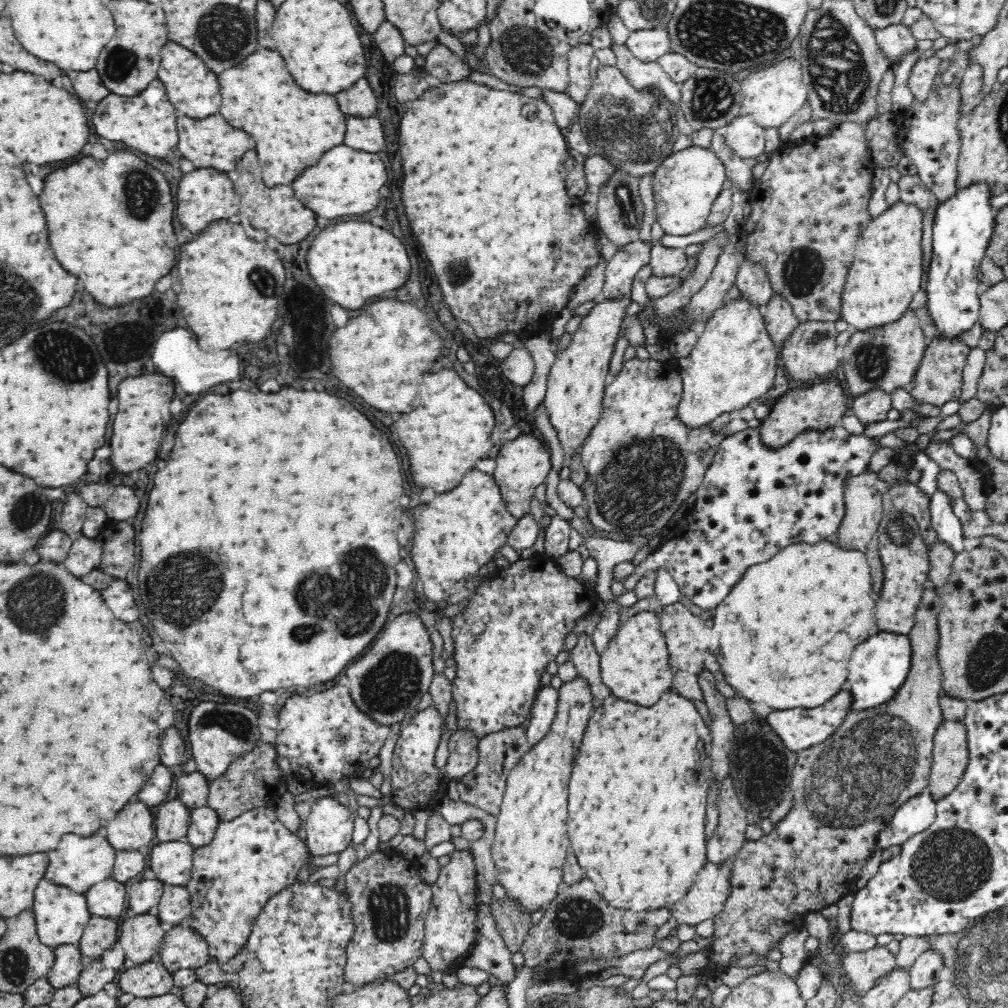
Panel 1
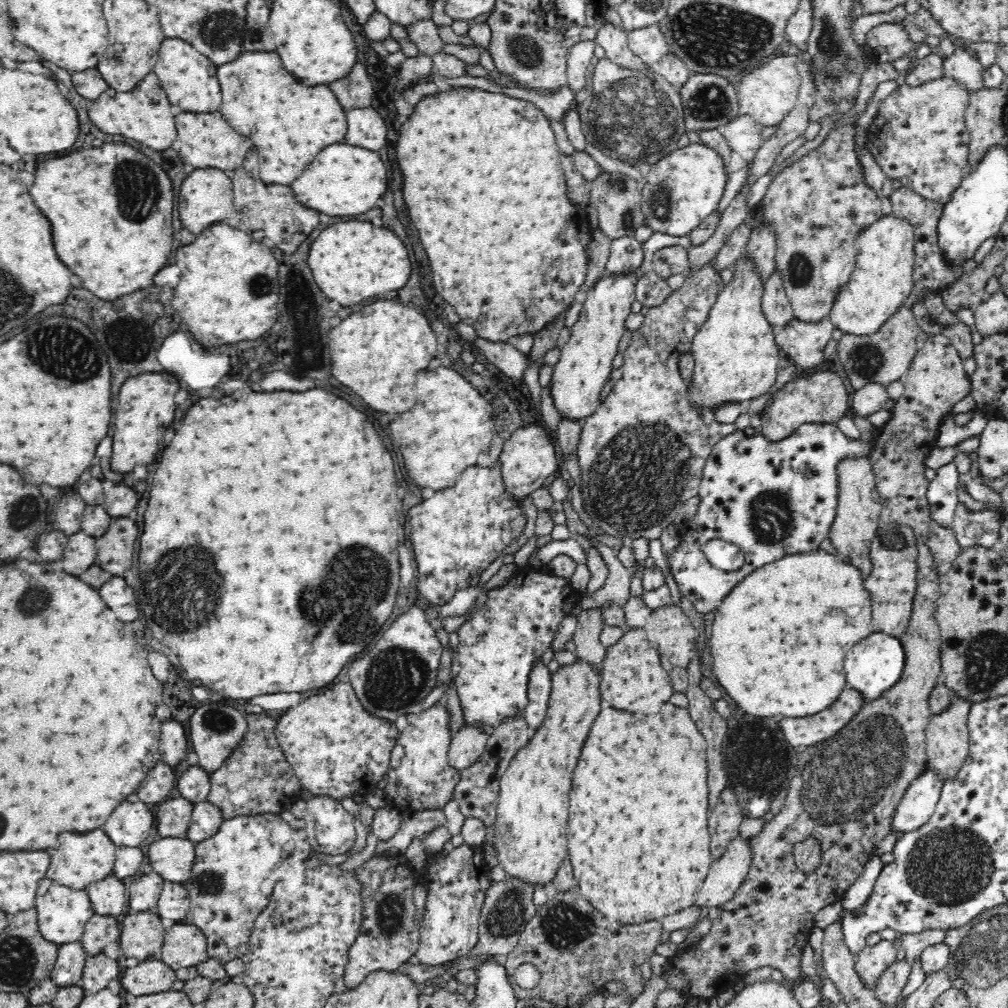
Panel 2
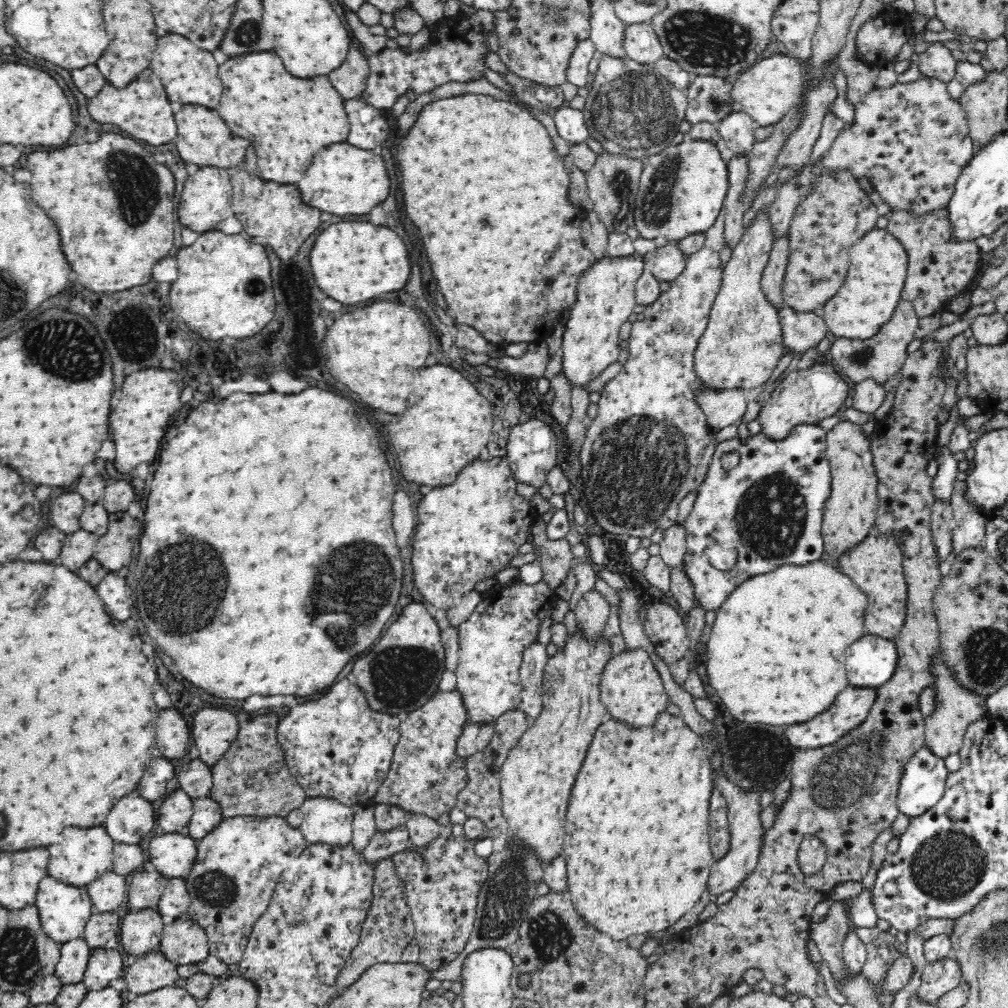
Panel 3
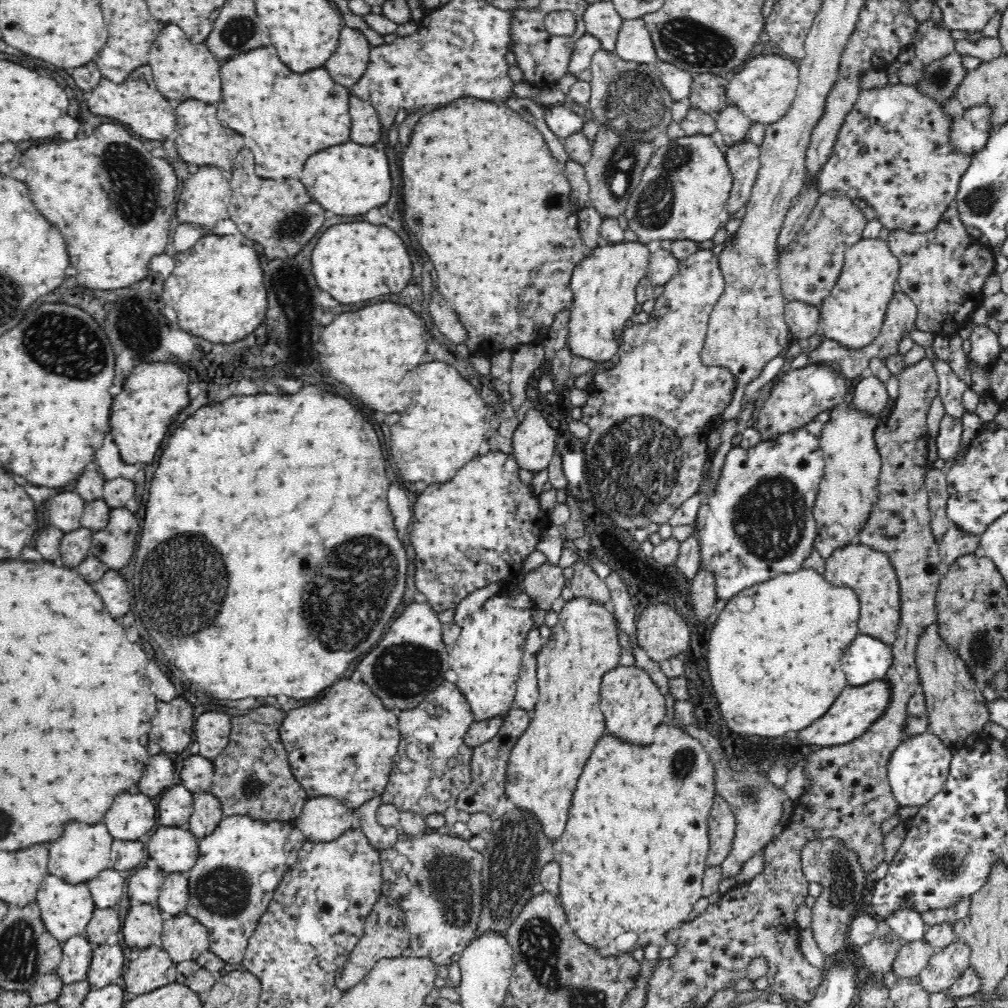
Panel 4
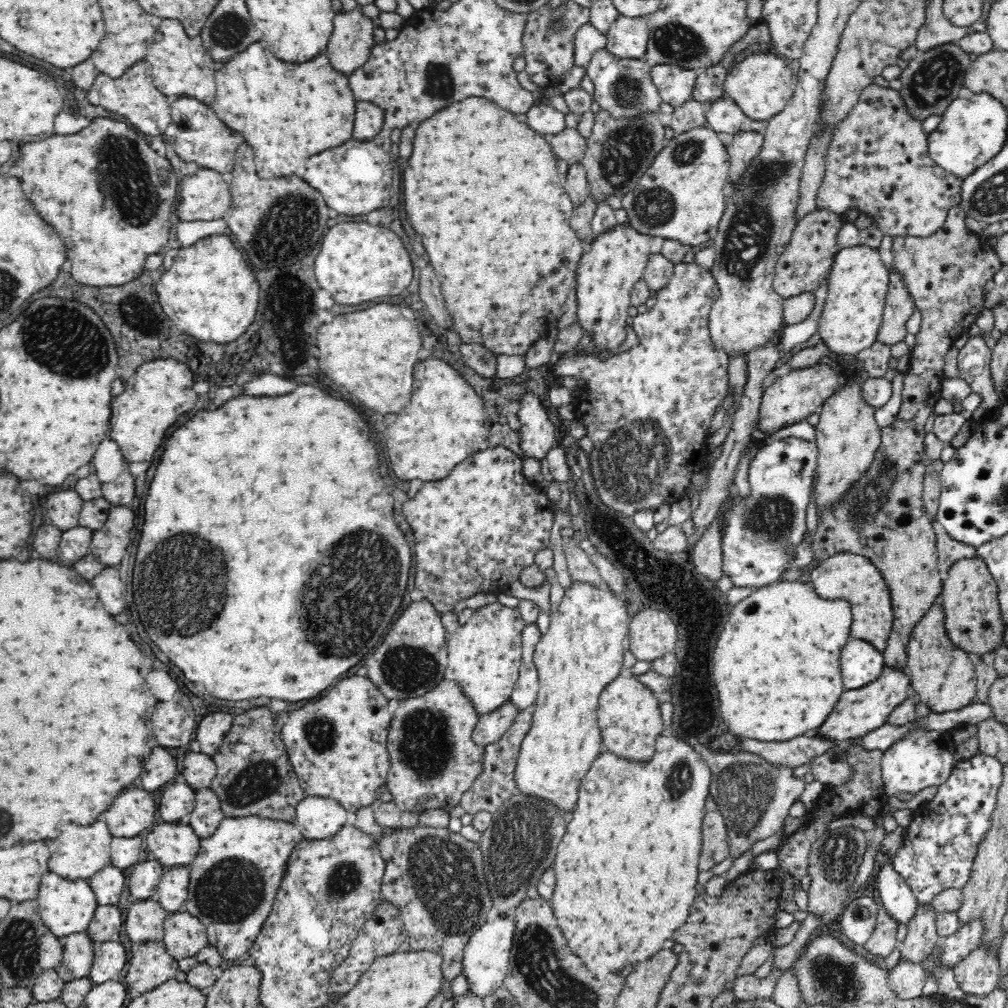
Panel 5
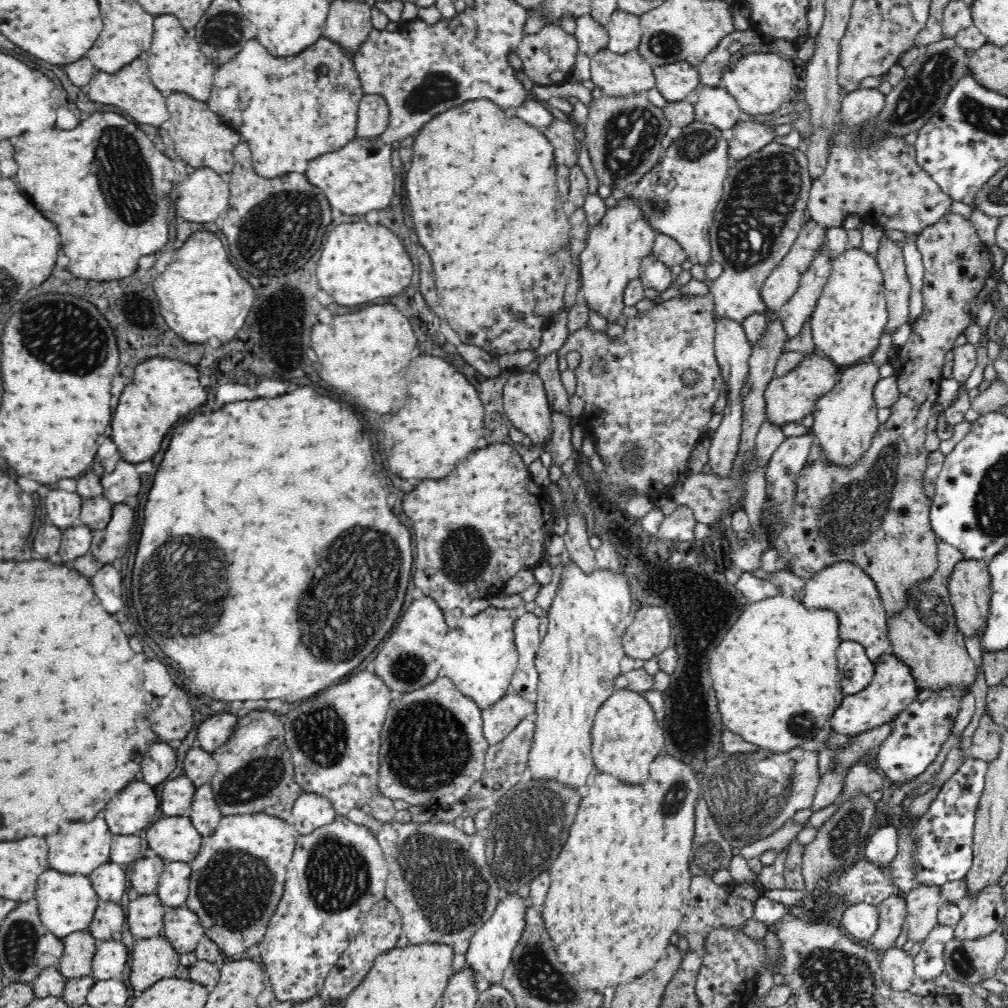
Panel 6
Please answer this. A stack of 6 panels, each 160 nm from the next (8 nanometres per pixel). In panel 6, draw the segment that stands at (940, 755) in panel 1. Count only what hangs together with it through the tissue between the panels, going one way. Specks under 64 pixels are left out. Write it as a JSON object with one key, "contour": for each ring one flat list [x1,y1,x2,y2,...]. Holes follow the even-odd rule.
{"contour":[[936,575,920,582,911,589,907,610,888,620,889,639,897,658,908,666,919,691,968,693,977,678,977,667,970,658,965,637,954,626,954,611,946,584,940,583]]}

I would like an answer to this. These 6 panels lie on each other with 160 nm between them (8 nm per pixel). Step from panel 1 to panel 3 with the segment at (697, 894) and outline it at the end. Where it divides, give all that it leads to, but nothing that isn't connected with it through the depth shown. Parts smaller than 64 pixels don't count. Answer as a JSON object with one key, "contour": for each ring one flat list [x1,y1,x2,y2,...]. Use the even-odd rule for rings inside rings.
{"contour":[[718,747,714,756,713,762,721,770,716,787,722,791,728,803,730,846,728,852,712,865,707,882,707,891,710,896,720,896,720,894,735,890,754,870,759,859,760,843,765,829,761,827,759,819,759,814,762,812,759,803,760,794,757,792,744,792,744,790,738,788,734,783,726,780,724,774,722,774,722,760,718,756]]}

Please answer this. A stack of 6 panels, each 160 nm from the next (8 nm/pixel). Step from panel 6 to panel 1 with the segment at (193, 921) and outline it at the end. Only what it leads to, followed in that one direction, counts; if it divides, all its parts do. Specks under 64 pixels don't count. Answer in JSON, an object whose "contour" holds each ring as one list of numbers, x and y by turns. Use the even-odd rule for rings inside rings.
{"contour":[[180,924,165,932,158,961,171,973,197,969,211,960,205,938,193,928]]}

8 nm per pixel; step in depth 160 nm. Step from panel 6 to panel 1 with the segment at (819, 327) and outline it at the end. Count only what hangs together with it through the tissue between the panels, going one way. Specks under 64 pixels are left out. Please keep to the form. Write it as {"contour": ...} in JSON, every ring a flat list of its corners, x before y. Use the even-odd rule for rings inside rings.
{"contour":[[899,200,880,216,872,219,856,241,854,260,848,272,842,294,841,318,848,322,851,330,863,331,900,320,912,304,912,298,922,288,924,278,924,250,922,250,922,227,924,211,918,205]]}

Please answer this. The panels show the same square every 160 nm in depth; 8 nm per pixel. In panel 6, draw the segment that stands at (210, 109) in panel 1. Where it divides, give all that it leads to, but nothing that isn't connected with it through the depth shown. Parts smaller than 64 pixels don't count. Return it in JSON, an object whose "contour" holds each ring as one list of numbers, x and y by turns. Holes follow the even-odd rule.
{"contour":[[160,16,154,22,154,42,148,50,146,62,150,64,150,78,154,86,162,92,184,92,194,100,206,102,210,98,212,80,214,80,214,66,204,66,210,62,209,58,201,51,194,36,190,36,174,16]]}

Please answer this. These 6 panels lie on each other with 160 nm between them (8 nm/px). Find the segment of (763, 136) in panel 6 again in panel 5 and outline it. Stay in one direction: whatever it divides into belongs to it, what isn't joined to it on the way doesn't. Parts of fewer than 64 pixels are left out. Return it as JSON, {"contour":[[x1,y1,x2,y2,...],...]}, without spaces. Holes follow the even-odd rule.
{"contour":[[740,131,733,134,730,143,725,146,729,155,730,182,738,186,744,178,752,160,759,154,763,143,763,133,756,131]]}

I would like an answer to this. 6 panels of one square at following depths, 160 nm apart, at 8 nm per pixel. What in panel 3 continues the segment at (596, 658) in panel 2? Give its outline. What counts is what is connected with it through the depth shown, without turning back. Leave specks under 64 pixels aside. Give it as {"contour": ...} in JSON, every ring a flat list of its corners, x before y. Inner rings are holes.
{"contour":[[592,589,584,593,575,606,577,630,588,643,598,643,604,634,610,607,599,592]]}

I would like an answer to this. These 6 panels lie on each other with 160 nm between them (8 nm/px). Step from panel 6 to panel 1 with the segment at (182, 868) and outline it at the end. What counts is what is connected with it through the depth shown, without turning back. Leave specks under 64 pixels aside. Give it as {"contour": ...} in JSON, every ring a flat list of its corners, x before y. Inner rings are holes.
{"contour":[[163,885,163,893,155,911,164,930,184,923,193,907,188,889,183,885]]}

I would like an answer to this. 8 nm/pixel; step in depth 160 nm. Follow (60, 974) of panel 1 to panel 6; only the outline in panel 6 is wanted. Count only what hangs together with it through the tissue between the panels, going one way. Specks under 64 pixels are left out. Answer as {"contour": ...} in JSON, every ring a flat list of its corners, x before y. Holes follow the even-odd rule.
{"contour":[[78,931,62,938,63,955,58,969,65,979,91,976,96,939,91,933]]}

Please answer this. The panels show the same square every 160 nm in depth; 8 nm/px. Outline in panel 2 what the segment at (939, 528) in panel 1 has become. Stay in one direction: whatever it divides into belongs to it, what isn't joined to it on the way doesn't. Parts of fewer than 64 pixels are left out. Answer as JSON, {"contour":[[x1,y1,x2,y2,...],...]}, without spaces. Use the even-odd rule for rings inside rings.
{"contour":[[951,462,940,466,936,476,929,482,927,501,929,515,937,526,950,528,955,522,955,508,958,502,957,486,960,476]]}

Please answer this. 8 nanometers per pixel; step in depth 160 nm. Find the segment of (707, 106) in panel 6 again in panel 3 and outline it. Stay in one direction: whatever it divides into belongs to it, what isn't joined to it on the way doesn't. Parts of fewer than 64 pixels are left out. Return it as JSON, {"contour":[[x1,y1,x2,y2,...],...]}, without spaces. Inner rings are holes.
{"contour":[[734,111,716,124,721,138,736,153,736,157,746,157,753,150,756,142,754,130,758,126,758,122,753,121,744,111]]}

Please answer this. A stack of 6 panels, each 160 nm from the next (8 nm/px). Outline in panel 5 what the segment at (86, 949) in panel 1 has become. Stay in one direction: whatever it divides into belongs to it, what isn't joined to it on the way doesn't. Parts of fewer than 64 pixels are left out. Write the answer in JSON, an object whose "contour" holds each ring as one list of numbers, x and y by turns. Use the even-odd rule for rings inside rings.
{"contour":[[98,905,86,933,94,944,119,942,118,934,121,933,122,925,122,914,116,905]]}

